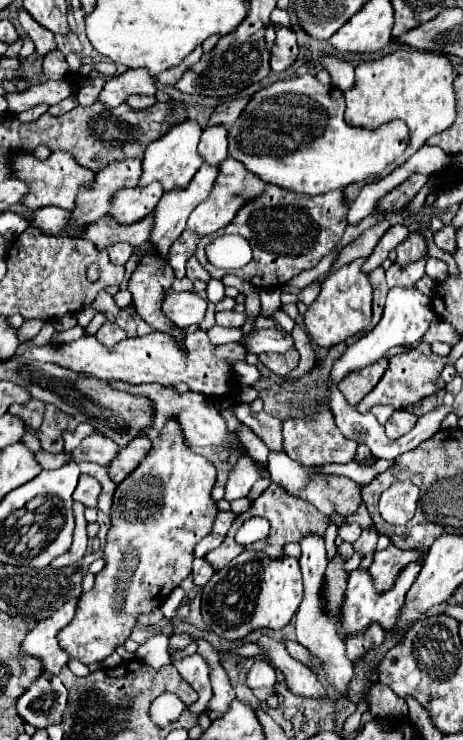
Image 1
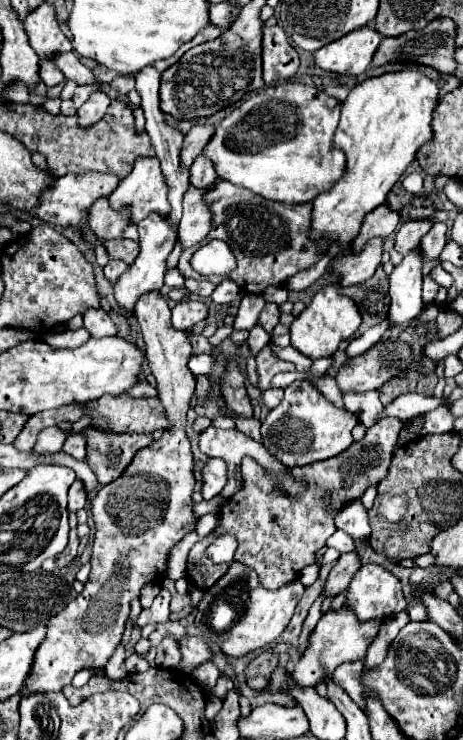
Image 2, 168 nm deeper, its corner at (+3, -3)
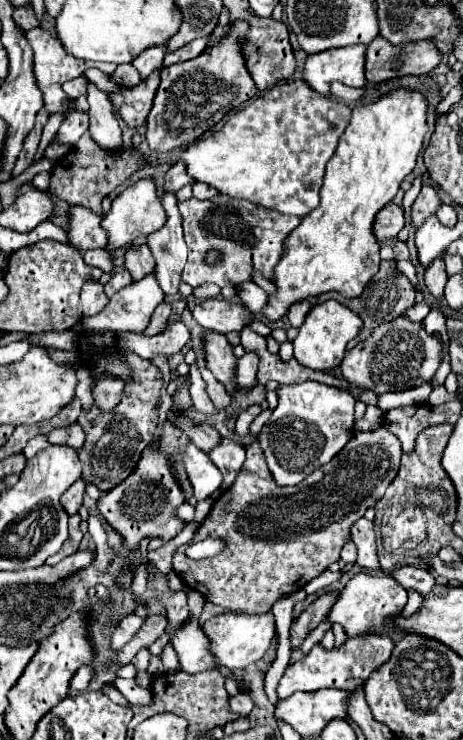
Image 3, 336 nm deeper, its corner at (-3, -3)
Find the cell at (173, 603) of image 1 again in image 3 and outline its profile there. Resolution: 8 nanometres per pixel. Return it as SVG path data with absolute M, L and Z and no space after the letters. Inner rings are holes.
M147 616L143 628L135 634L135 638L133 638L129 644L125 644L125 646L121 648L121 652L117 654L115 660L117 660L119 664L129 664L131 658L133 658L143 646L151 646L151 644L165 632L165 628L167 628L167 618L165 618L165 616Z

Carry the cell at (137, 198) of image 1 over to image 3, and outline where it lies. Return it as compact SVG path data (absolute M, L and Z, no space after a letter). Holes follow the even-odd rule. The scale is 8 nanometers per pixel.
M73 206L69 210L71 218L71 230L67 232L71 246L77 250L87 250L87 248L103 248L107 246L107 232L101 226L101 216L83 208L83 206Z

